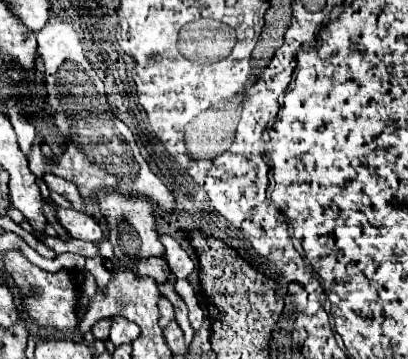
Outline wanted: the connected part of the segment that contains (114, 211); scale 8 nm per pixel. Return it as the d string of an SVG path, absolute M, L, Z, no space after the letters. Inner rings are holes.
M100 191L98 193L100 201L100 211L108 221L110 227L110 243L114 247L114 255L124 261L126 265L134 267L140 259L148 257L164 257L166 249L158 239L156 225L154 225L154 209L144 197L124 197L120 193L110 193L110 191Z

